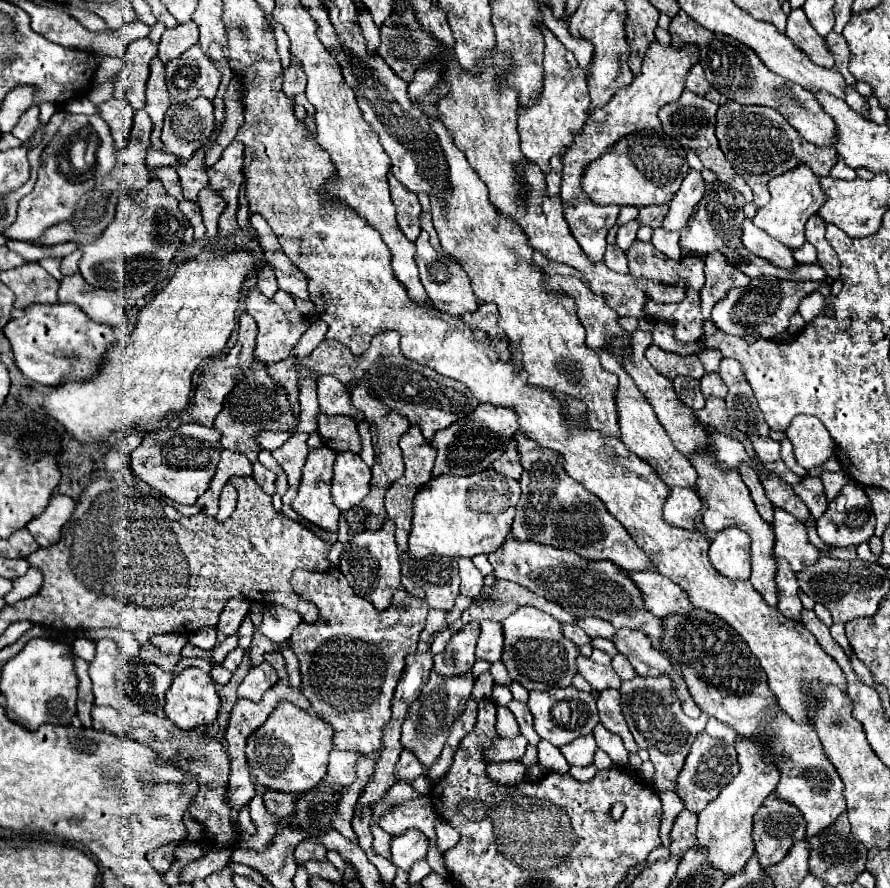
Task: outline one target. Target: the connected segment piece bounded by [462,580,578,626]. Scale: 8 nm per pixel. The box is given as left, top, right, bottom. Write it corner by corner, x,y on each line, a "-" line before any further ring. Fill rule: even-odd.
496,580
494,586
486,586
482,594
476,598
476,602
462,614
462,622
480,622
480,620
494,620
502,622
506,616
516,612
522,606
534,606
542,612
554,616
560,624
578,624
578,618
564,612
558,604
552,604
540,596
536,596
532,590
526,590
524,586
508,580

